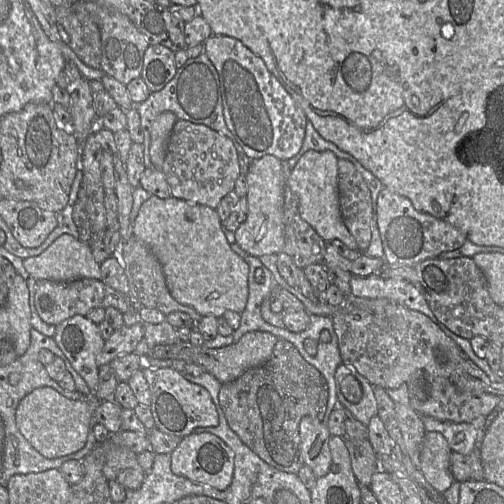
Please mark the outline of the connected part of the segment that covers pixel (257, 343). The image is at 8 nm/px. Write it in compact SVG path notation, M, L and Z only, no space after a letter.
M248 332L238 342L222 348L205 348L181 340L176 344L148 348L147 356L157 359L179 359L187 364L196 364L224 384L237 379L249 369L265 364L270 359L277 341L278 337L269 332Z

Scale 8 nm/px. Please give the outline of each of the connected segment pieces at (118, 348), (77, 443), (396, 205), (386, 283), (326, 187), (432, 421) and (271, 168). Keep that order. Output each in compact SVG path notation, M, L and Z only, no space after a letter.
M145 324L123 325L105 341L104 348L97 356L98 366L110 364L116 357L139 352L139 344L145 335Z
M39 387L18 404L15 414L17 428L46 458L54 459L78 452L87 443L91 419L102 402L95 394L85 396L87 399L72 400L52 387Z
M386 187L378 194L376 215L387 266L406 266L438 258L444 252L460 248L467 240L452 224L417 210L408 198Z
M375 273L370 276L352 275L350 280L352 297L369 299L389 299L408 309L419 311L429 317L448 337L450 337L476 365L470 356L472 347L468 339L449 330L431 311L424 295L412 283L404 279L383 278Z
M309 150L294 166L286 185L298 197L300 216L327 243L338 239L349 249L358 250L357 243L347 229L340 210L338 188L338 157L332 151Z
M420 415L425 431L441 433L452 451L463 455L477 449L477 436L485 425L486 416L479 416L471 422L454 423L440 421L433 417Z
M273 155L252 159L245 176L248 215L246 220L234 232L236 243L251 256L261 257L280 254L283 252L285 244L283 219L285 176L281 160Z

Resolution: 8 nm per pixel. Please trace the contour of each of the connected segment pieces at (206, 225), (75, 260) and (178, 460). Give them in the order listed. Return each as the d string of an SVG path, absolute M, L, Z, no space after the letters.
M152 195L140 207L133 235L158 259L169 292L179 303L194 308L202 317L220 318L226 311L244 311L249 265L232 250L216 209L173 196L162 199Z
M69 234L58 237L40 255L24 259L23 265L36 280L69 282L102 278L92 248Z
M191 433L181 439L172 451L171 470L177 476L185 477L195 483L225 490L232 482L234 473L234 452L218 436L211 433Z

